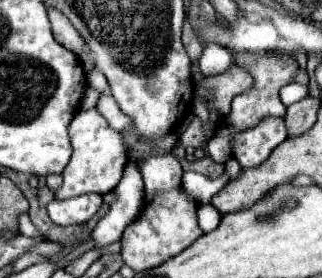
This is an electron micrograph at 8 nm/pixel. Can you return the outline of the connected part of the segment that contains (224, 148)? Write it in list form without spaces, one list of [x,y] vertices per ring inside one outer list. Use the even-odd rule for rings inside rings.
[[[239,52],[239,54],[235,54],[235,58],[237,58],[239,66],[243,66],[245,70],[249,70],[253,74],[255,88],[245,92],[245,94],[239,94],[239,98],[233,100],[231,114],[221,118],[217,136],[207,142],[207,154],[215,162],[227,162],[231,158],[231,136],[233,136],[233,132],[251,128],[251,126],[255,126],[257,122],[261,122],[267,116],[285,116],[287,108],[279,100],[279,90],[281,90],[281,86],[291,82],[293,74],[299,68],[297,62],[293,58],[287,58],[283,52],[281,54],[279,52],[263,52],[263,54],[255,54],[255,56],[251,52]]]

